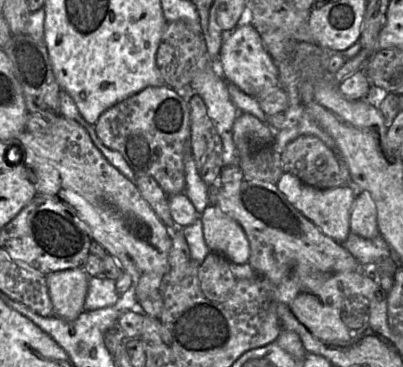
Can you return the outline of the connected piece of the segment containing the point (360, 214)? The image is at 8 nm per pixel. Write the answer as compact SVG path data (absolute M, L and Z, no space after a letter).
M357 188L354 194L355 200L350 214L351 232L366 239L379 236L376 207L370 193Z

